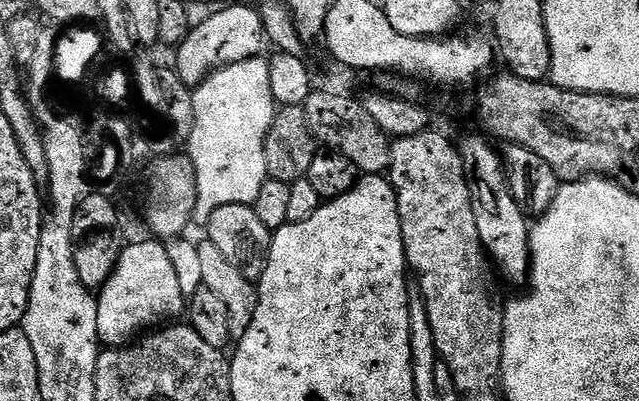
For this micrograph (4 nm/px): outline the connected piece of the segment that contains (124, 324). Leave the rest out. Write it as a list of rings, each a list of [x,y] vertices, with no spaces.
[[[154,238],[149,239],[142,240],[139,244],[127,243],[123,247],[116,262],[116,270],[97,293],[98,339],[106,348],[121,348],[143,330],[173,321],[181,317],[178,316],[181,312],[183,315],[187,311],[188,298],[180,290],[180,281],[176,278],[172,258],[168,258],[166,244]]]

